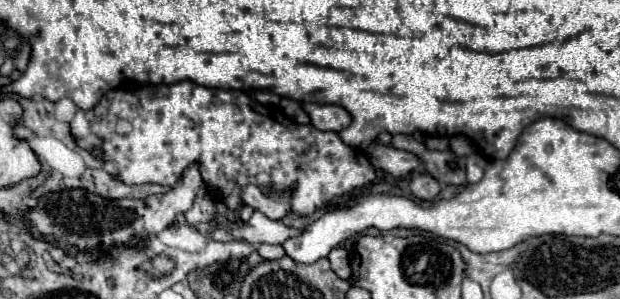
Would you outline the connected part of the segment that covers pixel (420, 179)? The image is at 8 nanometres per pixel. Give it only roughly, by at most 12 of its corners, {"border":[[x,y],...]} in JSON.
{"border":[[415,173],[411,193],[421,201],[433,201],[441,183],[429,173]]}

